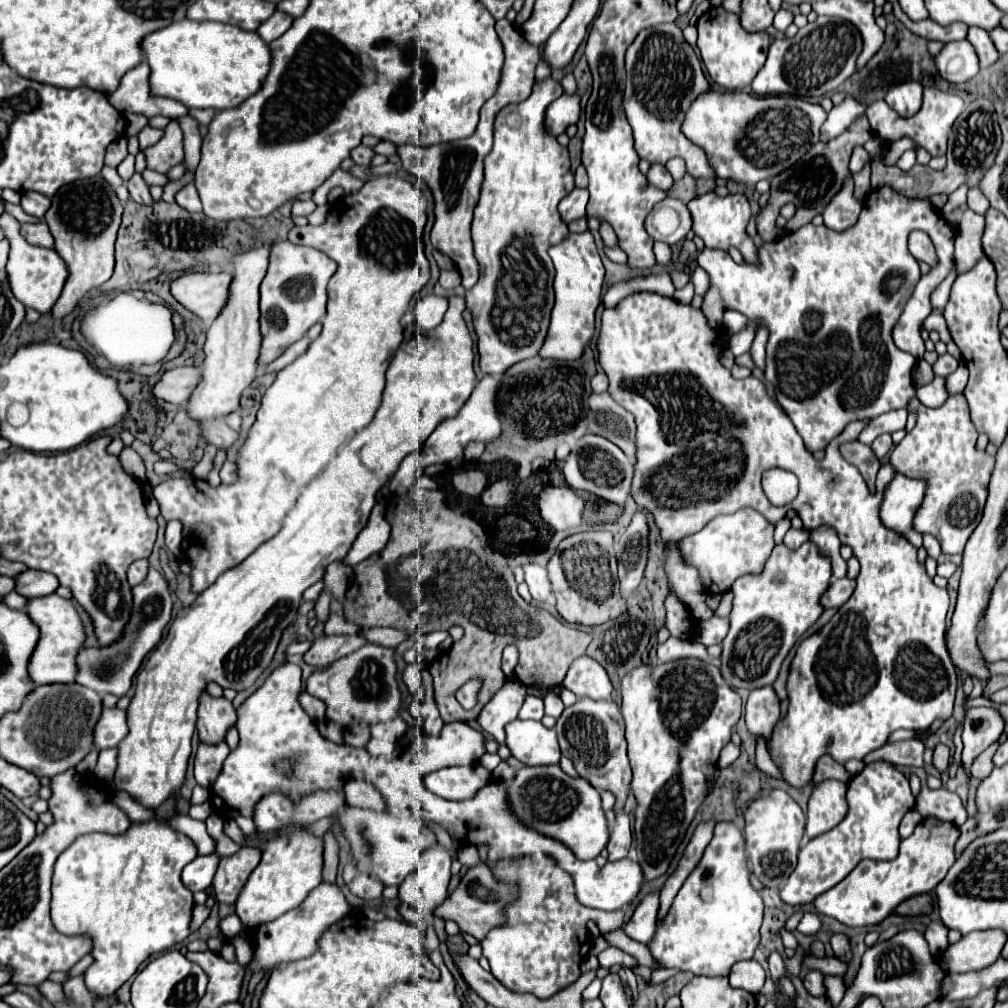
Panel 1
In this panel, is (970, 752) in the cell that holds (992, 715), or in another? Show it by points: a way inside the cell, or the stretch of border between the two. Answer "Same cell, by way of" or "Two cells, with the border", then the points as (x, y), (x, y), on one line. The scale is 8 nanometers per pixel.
Same cell, by way of (985, 732)

